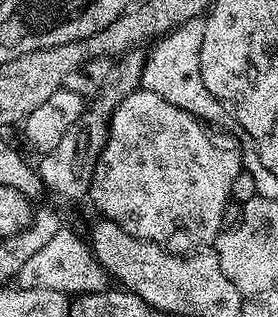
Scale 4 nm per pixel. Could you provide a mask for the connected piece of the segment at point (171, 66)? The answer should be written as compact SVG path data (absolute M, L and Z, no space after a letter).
M202 18L185 21L185 25L162 36L152 46L156 47L144 58L142 90L157 93L157 97L165 97L169 105L177 105L177 109L194 115L204 124L220 123L223 127L232 126L233 119L228 108L214 99L209 89L205 89L205 81L201 81L201 37L205 37Z

